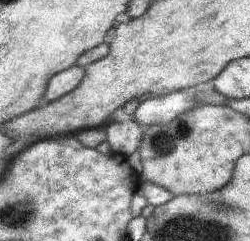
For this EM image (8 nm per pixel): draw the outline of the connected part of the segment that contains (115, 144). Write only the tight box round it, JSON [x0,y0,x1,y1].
[106,121,145,158]

